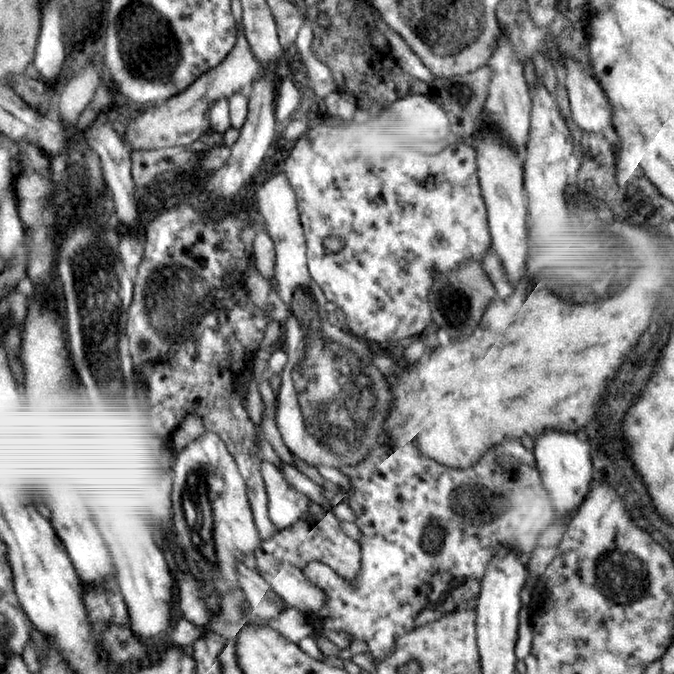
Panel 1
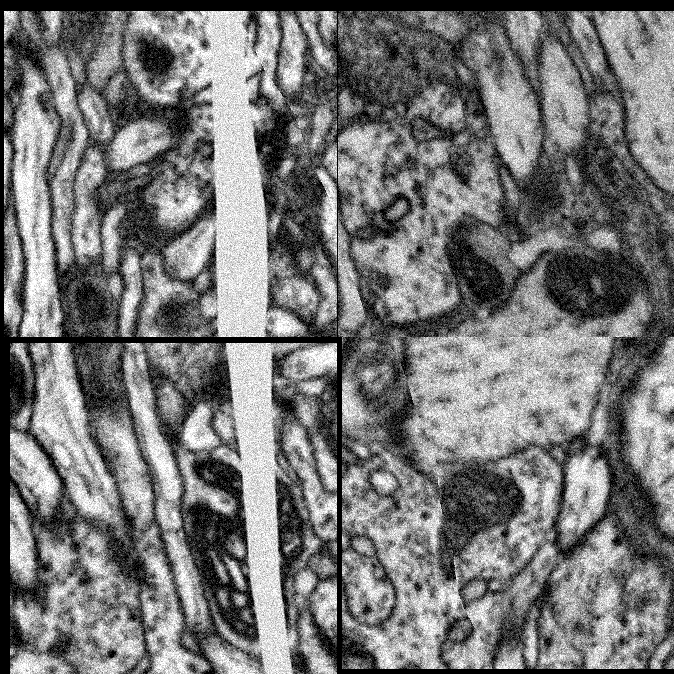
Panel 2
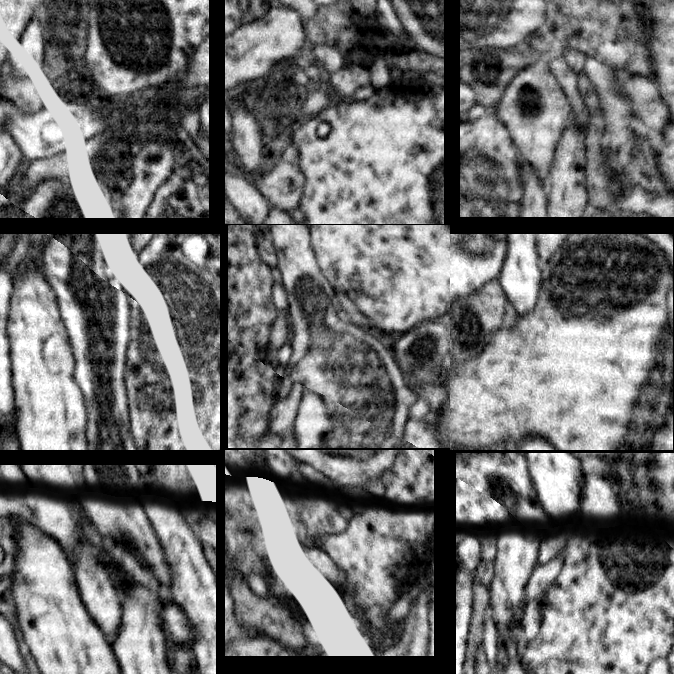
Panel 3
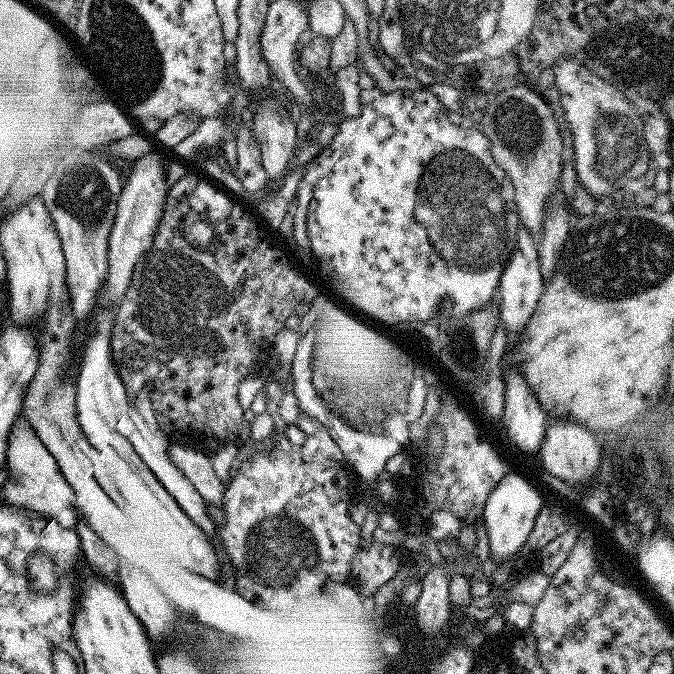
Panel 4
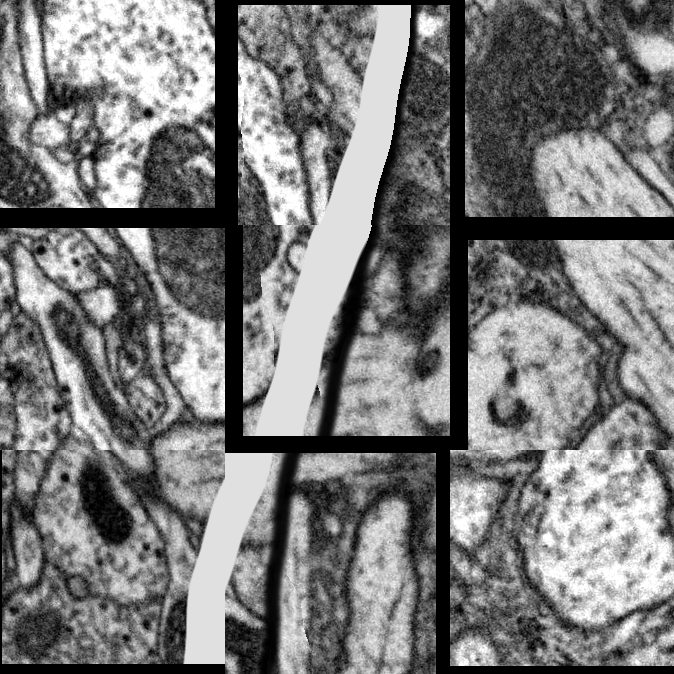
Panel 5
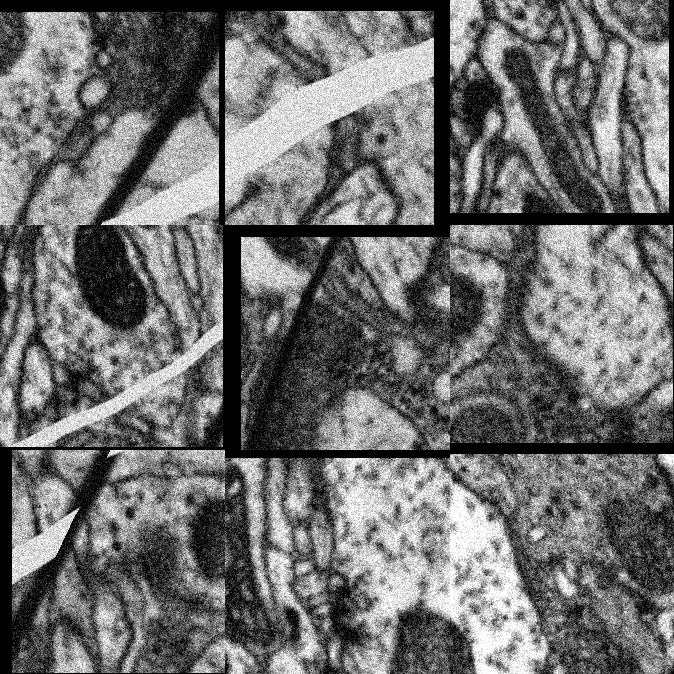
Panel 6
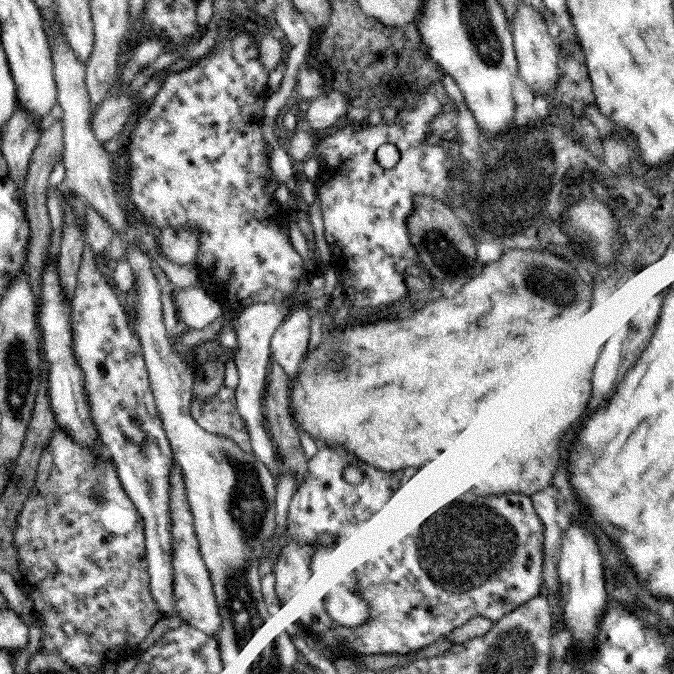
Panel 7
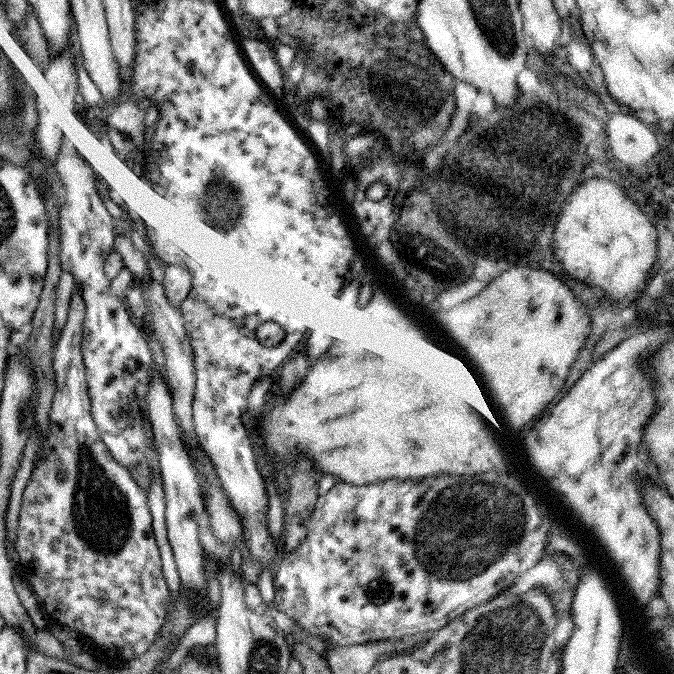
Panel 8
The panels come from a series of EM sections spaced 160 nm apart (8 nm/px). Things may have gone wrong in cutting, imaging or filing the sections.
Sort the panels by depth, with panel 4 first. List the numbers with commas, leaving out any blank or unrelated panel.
4, 3, 1, 2, 7, 8, 6, 5

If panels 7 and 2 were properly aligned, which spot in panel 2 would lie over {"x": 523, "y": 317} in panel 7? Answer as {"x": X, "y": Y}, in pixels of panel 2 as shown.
{"x": 559, "y": 326}

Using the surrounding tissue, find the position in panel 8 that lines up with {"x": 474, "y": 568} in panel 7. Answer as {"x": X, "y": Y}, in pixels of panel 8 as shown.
{"x": 476, "y": 550}

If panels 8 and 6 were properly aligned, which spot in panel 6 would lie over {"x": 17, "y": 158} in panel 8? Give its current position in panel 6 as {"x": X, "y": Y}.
{"x": 229, "y": 604}

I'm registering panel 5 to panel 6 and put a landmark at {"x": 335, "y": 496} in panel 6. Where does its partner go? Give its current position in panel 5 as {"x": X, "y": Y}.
{"x": 99, "y": 41}

